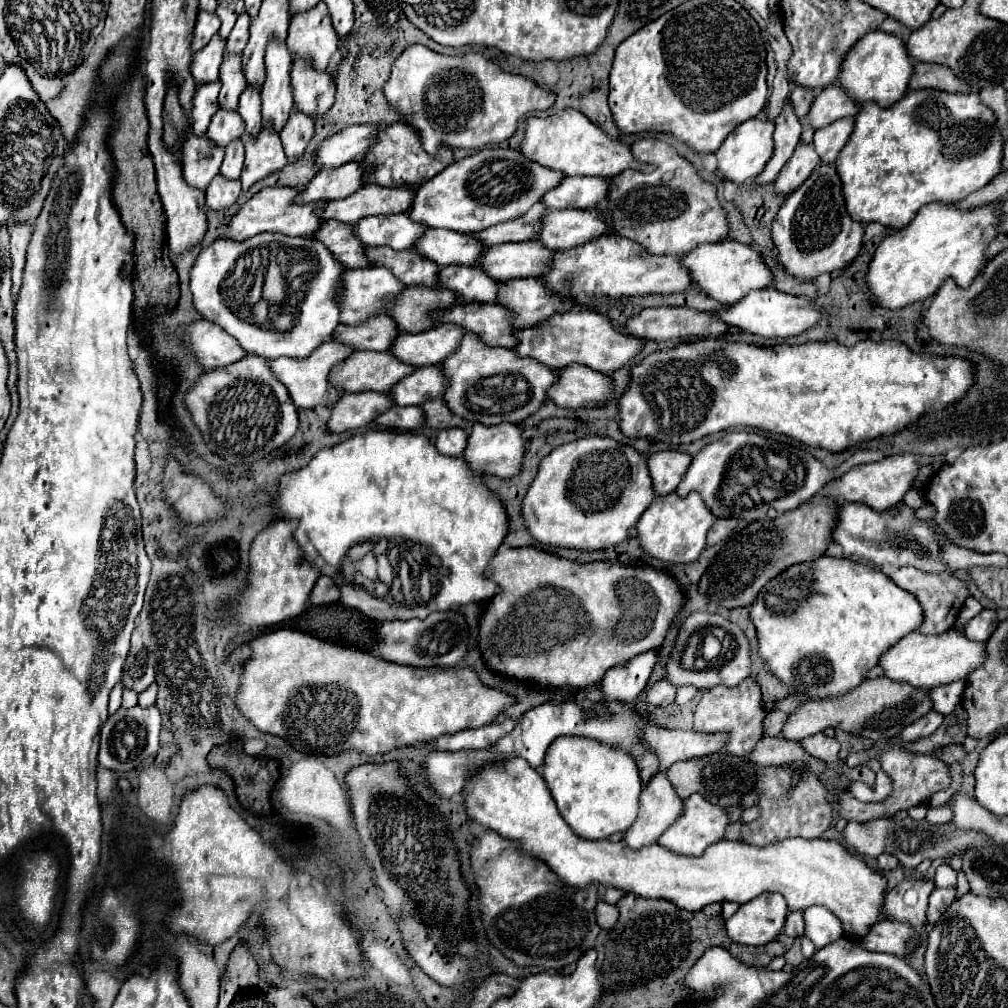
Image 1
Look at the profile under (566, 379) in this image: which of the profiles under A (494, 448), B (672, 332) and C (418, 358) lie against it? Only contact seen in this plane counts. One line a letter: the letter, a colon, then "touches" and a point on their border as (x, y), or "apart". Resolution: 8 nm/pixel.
A: apart
B: apart
C: apart

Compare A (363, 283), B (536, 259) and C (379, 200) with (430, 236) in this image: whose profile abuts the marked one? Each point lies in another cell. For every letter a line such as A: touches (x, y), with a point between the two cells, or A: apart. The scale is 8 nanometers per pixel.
A: apart
B: touches (480, 256)
C: apart

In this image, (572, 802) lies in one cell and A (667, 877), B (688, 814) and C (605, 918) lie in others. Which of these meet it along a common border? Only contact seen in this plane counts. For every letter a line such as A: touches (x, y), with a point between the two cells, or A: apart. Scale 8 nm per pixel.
A: touches (561, 814)
B: apart
C: apart

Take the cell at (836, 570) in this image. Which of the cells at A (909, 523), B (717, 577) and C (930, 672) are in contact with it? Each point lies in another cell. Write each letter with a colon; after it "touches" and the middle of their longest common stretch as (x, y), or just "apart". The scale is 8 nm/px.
A: touches (861, 560)
B: touches (781, 572)
C: touches (895, 643)

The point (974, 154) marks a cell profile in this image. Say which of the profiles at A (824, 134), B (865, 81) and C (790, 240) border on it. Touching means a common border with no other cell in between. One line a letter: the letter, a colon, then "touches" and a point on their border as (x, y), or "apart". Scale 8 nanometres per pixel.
A: touches (847, 141)
B: touches (880, 105)
C: touches (843, 197)

